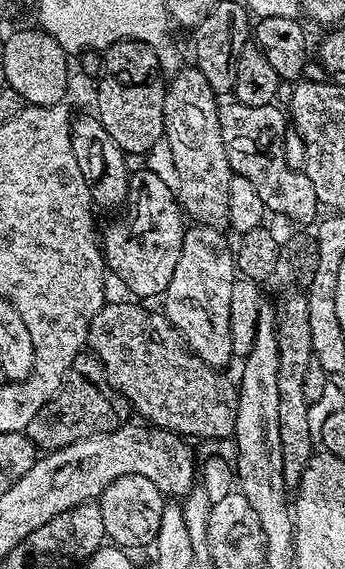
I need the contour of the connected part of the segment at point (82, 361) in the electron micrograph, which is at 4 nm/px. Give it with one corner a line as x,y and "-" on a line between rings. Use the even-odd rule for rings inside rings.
83,352
72,360
62,389
44,403
36,416
32,416
24,433
39,451
49,452
81,438
91,438
93,434
111,434
117,426
127,421
126,414
126,399
111,388
100,360
92,353

